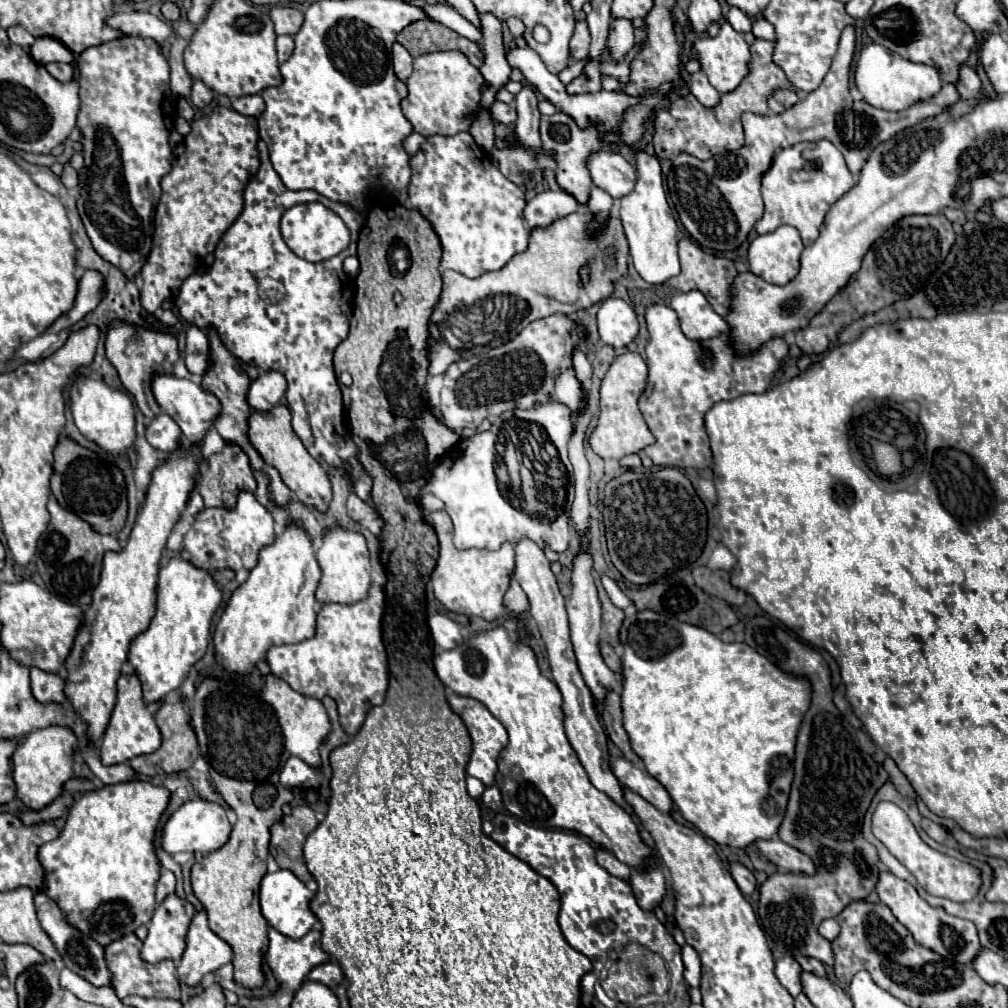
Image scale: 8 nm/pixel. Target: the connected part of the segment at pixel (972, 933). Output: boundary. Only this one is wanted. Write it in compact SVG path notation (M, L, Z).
M881 871L879 883L877 883L877 895L891 909L891 913L897 917L897 921L909 929L909 933L921 947L933 949L941 957L953 959L963 965L971 965L973 957L977 957L977 953L981 951L977 929L971 921L953 917L953 915L945 913L943 909L933 909L925 899L919 897L919 893L915 891L915 887L911 883L897 879L895 875L891 875L887 871Z

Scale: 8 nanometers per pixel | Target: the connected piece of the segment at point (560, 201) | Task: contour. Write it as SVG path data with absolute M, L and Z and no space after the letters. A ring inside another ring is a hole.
M541 191L531 201L527 201L523 219L527 221L529 229L549 227L553 221L567 217L577 209L579 205L571 195L563 191Z

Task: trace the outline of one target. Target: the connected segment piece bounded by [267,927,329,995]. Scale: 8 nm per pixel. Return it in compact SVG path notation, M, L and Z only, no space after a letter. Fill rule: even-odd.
M269 927L269 931L271 945L267 951L267 963L283 985L283 991L293 995L313 967L329 961L329 955L321 949L321 933L311 929L301 939L291 939L273 927Z

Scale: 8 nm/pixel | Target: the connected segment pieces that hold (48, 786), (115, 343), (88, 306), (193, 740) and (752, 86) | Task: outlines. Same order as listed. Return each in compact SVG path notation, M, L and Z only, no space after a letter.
M47 727L35 729L19 743L13 753L13 779L17 785L17 797L27 809L39 811L51 805L61 793L65 781L73 777L73 759L75 759L77 737L67 727Z
M113 321L107 333L107 341L105 341L105 353L109 363L117 369L117 375L121 379L121 385L135 397L137 407L141 409L141 413L149 419L155 417L155 413L149 409L147 399L145 399L145 389L143 389L143 381L153 375L153 373L173 373L173 365L179 359L179 351L177 351L177 339L169 333L157 333L157 331L147 331L143 327L135 327L135 325L127 325L123 321Z
M85 271L83 277L81 277L81 281L79 281L79 291L77 291L77 299L75 299L73 309L67 311L61 317L63 327L75 325L89 311L93 311L99 303L101 303L101 273Z
M179 699L177 703L163 703L161 709L157 711L155 715L157 719L157 725L163 733L163 745L155 751L155 753L149 753L149 755L141 755L137 759L131 761L133 769L143 775L143 777L153 777L155 773L167 773L167 775L173 775L173 773L181 773L181 771L187 771L193 761L197 759L197 751L199 751L199 745L197 745L197 737L193 733L193 727L191 727L191 721L189 721L189 713L185 711L185 703L183 699Z
M755 39L751 45L751 65L749 75L741 81L741 85L721 95L721 101L713 109L705 109L693 95L685 97L673 97L669 103L669 109L663 107L657 111L655 117L655 135L653 135L653 147L655 155L659 159L671 159L679 153L689 153L701 161L707 161L709 157L723 153L723 151L735 151L743 145L743 125L741 125L741 113L751 111L757 115L767 115L767 97L773 95L777 89L793 89L799 91L795 85L789 83L783 69L775 65L773 61L773 43Z

